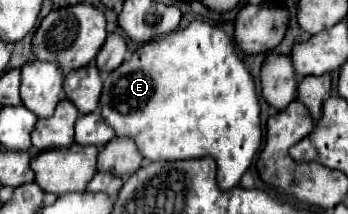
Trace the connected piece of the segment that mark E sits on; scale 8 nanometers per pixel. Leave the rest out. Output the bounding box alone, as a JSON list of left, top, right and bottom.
[100,20,262,190]

